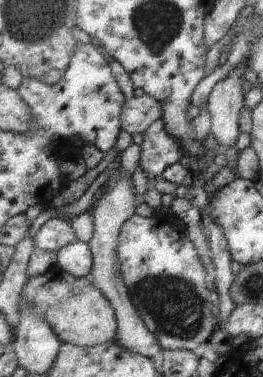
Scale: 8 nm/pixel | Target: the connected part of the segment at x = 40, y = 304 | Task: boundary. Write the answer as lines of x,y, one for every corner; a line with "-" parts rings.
62,269
54,275
29,276
22,295
35,304
62,343
93,347
116,341
118,315
114,305
88,277
79,278

